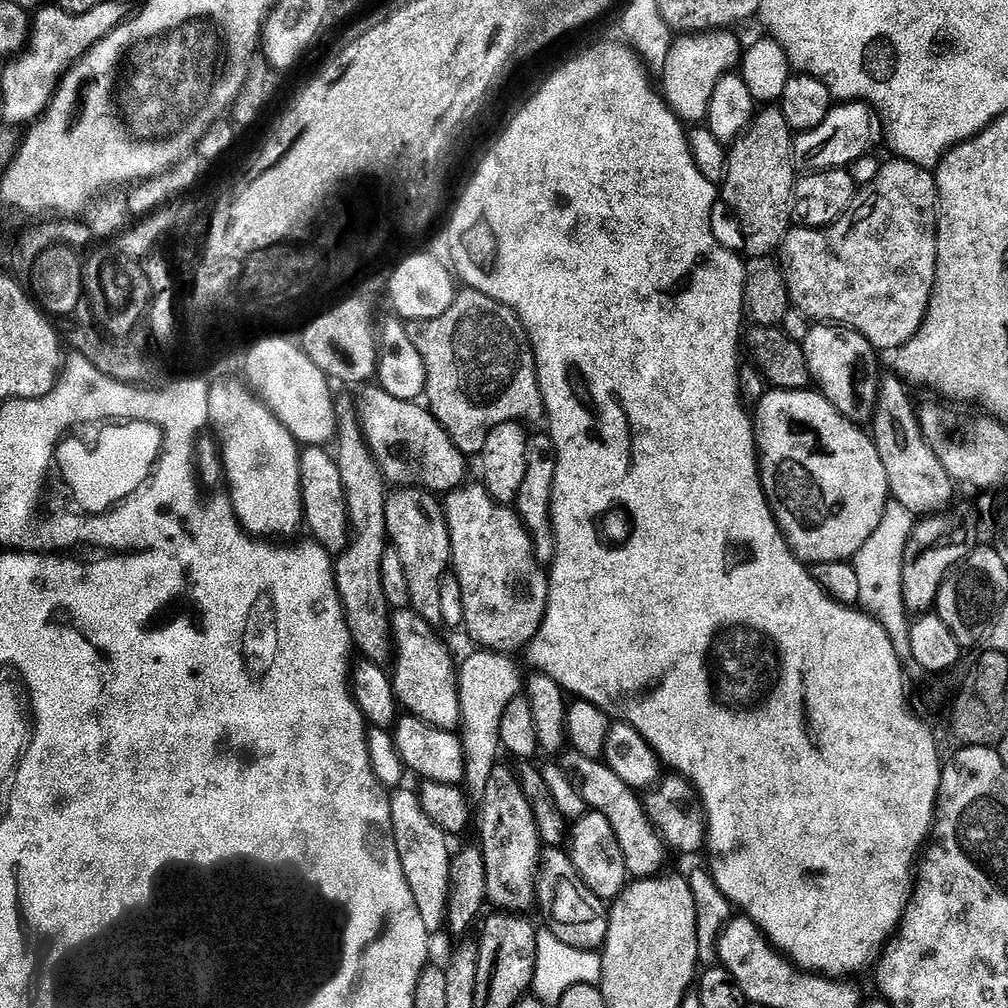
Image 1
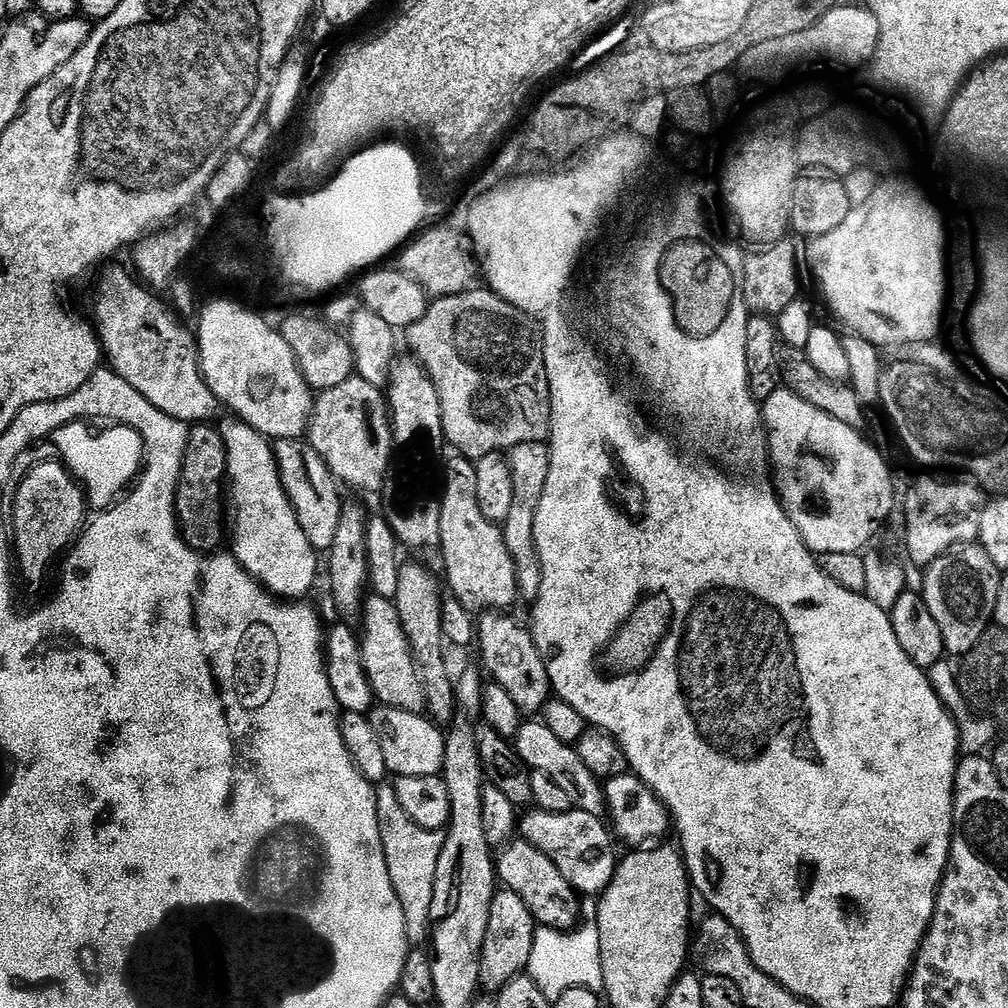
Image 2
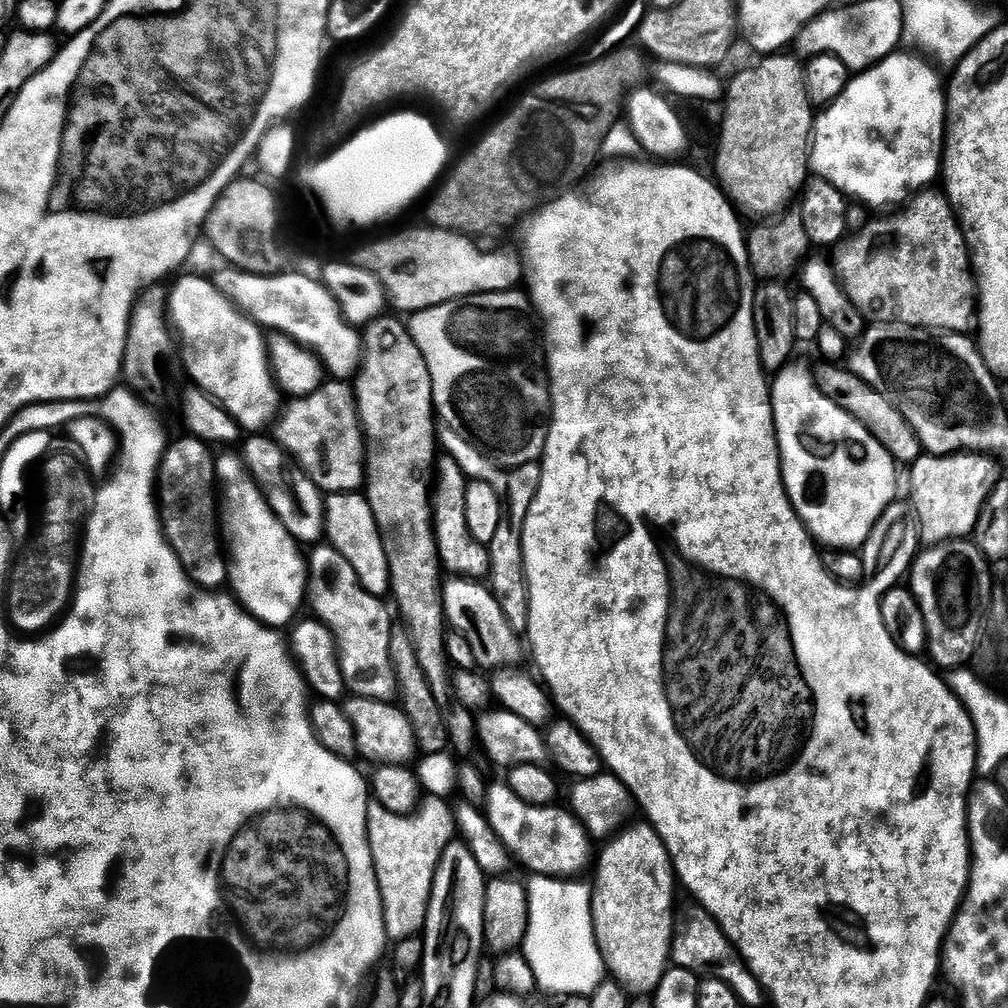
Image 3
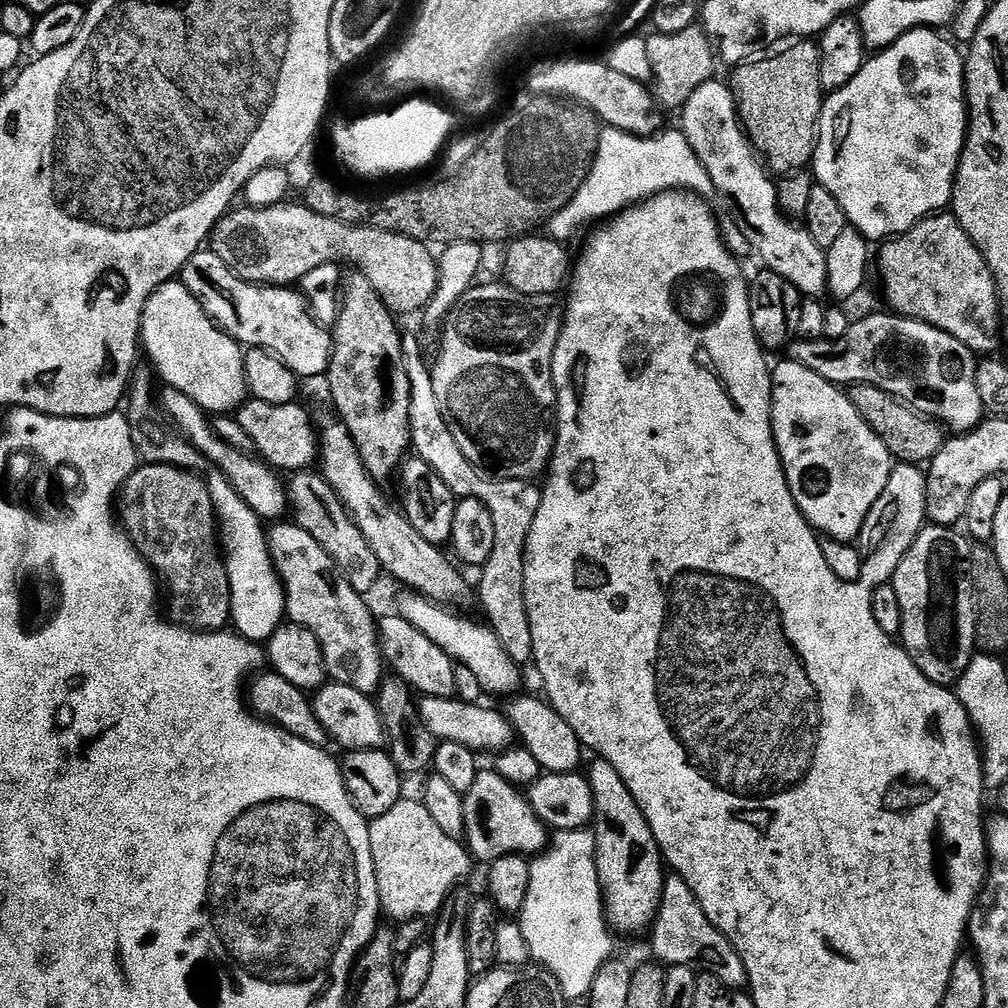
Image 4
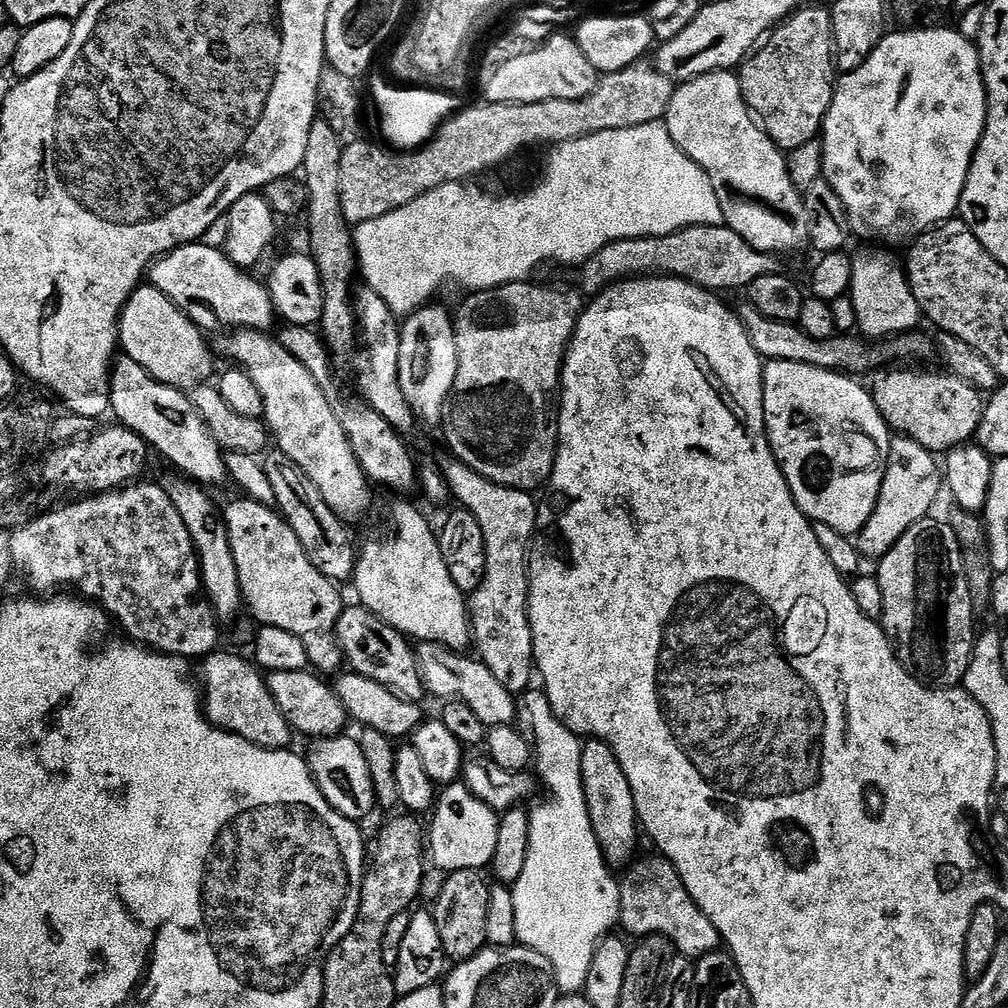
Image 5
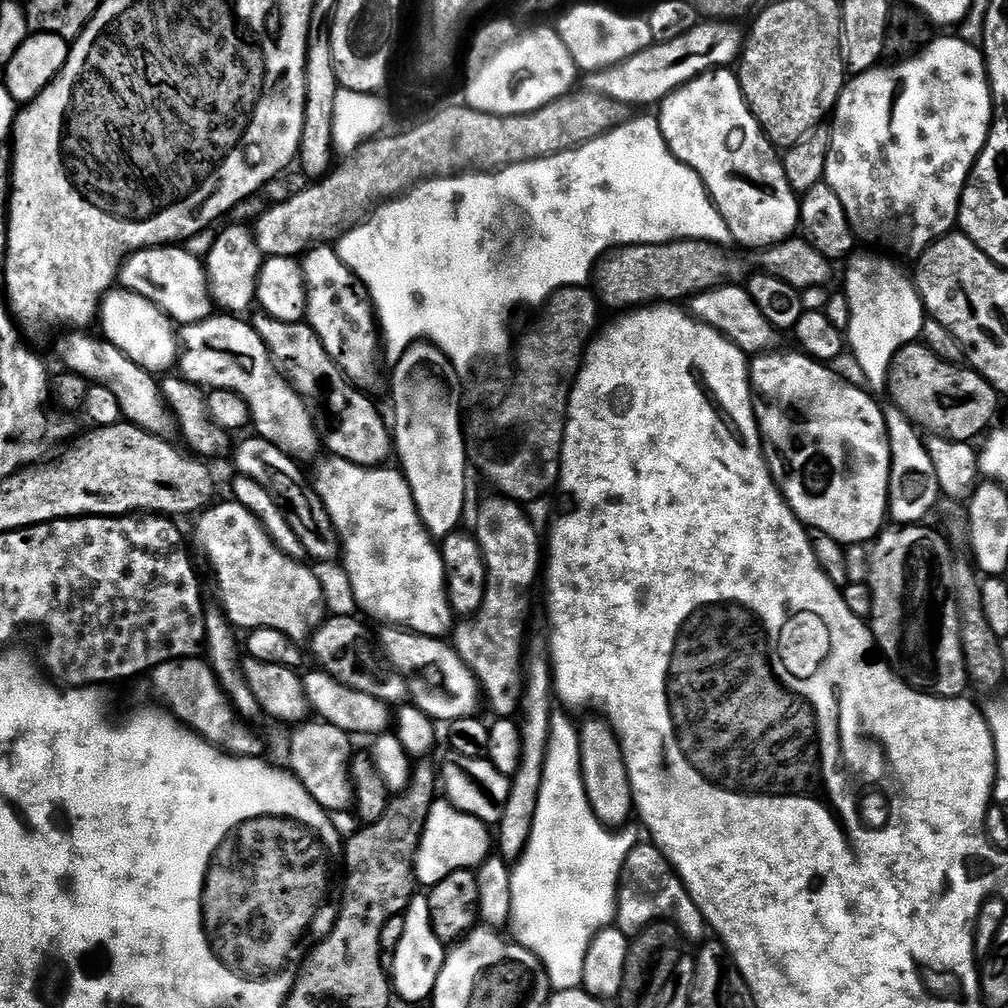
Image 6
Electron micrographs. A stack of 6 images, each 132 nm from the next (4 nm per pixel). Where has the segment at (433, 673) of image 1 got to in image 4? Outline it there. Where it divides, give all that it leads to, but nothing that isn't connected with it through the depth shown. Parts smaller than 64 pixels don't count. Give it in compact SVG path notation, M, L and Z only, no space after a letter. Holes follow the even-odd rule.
M276 522L273 528L267 529L268 552L272 555L272 563L276 565L276 572L280 575L280 582L284 587L284 610L291 623L302 626L318 638L318 646L322 646L324 671L329 681L346 686L354 686L354 690L375 693L380 687L380 681L386 675L386 665L381 659L380 647L377 642L377 623L372 618L372 612L363 595L355 592L335 571L333 562L322 550L306 530L302 530L295 522Z

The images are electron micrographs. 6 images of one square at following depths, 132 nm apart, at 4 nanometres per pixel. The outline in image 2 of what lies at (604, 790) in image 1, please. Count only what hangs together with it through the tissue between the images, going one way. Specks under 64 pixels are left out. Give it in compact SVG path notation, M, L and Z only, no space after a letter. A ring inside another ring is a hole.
M543 722L521 723L514 739L514 747L525 766L532 772L546 774L556 786L564 791L569 805L575 810L602 818L607 813L601 781L586 768L575 747L562 743L547 724Z

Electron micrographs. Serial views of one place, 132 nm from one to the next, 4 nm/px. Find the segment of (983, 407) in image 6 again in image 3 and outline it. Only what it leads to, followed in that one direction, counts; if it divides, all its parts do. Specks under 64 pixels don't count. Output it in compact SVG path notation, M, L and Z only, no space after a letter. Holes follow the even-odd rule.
M820 362L820 365L814 368L814 375L818 390L822 390L822 394L826 394L830 402L834 402L834 406L846 410L846 414L862 422L862 426L866 426L866 430L870 430L870 434L878 438L878 442L882 442L882 446L893 456L897 465L911 466L922 455L920 440L904 416L898 414L896 407L886 402L886 398L882 398L878 390L862 382L858 374L854 374L847 367L836 362Z

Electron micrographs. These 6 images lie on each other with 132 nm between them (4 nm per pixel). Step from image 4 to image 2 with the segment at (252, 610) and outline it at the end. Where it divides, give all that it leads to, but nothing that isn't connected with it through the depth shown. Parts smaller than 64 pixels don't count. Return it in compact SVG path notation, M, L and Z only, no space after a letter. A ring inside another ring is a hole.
M239 418L219 421L220 437L226 446L228 474L226 477L226 496L230 501L230 540L231 555L244 567L259 584L264 585L277 598L304 598L316 580L316 559L318 553L310 546L310 538L302 530L292 505L286 494L284 483L280 481L280 466L273 445L249 424Z

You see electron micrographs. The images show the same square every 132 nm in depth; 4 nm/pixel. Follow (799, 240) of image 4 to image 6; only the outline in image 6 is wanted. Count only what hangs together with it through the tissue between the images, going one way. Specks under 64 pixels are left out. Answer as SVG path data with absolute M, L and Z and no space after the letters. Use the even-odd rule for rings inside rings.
M721 66L694 77L665 96L658 105L658 111L660 129L668 149L695 170L698 178L702 178L708 195L722 218L726 218L726 226L730 226L730 234L737 245L740 243L748 248L763 250L797 235L800 228L800 196L786 178L783 159L774 151L774 145L752 117L750 106L744 101L740 89L740 77L735 71Z

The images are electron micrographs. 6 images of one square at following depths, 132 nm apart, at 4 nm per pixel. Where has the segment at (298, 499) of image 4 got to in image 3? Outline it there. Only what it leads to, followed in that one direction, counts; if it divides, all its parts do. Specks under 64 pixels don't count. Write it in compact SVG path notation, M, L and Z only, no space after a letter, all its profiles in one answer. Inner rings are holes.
M337 492L327 497L324 506L323 535L328 536L327 543L350 566L354 566L354 574L358 574L360 585L370 594L384 598L391 593L390 566L386 558L386 550L382 546L382 538L378 530L378 522L374 522L374 510L370 510L367 495L355 492Z

